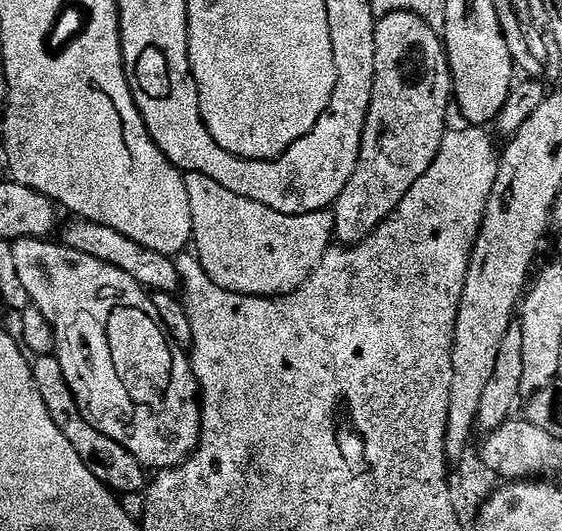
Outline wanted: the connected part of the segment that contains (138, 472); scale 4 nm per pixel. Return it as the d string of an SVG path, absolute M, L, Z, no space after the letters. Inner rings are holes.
M38 356L32 362L32 367L33 378L39 387L39 395L43 395L43 403L47 403L47 411L51 411L51 419L55 419L59 431L67 435L71 447L79 451L79 459L87 463L91 475L95 475L95 479L99 479L108 489L112 489L118 495L137 492L140 494L147 485L145 466L139 463L139 459L135 459L135 455L131 455L131 451L127 451L127 447L115 443L115 439L103 435L103 431L99 431L91 423L85 421L73 397L73 392L69 389L69 384L65 382L63 367L58 363L56 356Z

